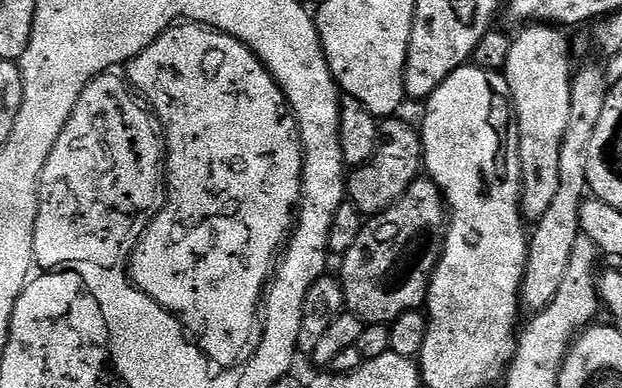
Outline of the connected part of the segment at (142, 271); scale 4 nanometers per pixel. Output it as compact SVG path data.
M189 22L175 24L167 32L160 34L160 38L152 42L152 46L136 54L136 58L132 58L129 64L125 65L124 76L132 85L133 91L148 105L149 111L156 117L164 133L164 203L162 209L158 211L158 217L146 227L145 234L138 239L137 248L129 256L129 281L148 298L156 301L165 312L171 312L178 319L178 323L198 332L206 351L231 368L250 359L260 346L262 337L260 305L264 300L264 289L271 279L276 257L291 235L296 223L298 206L302 203L304 145L302 132L298 129L298 120L294 117L285 94L282 93L282 87L272 78L272 74L263 66L260 58L256 58L254 51L236 38L217 32L204 24Z

